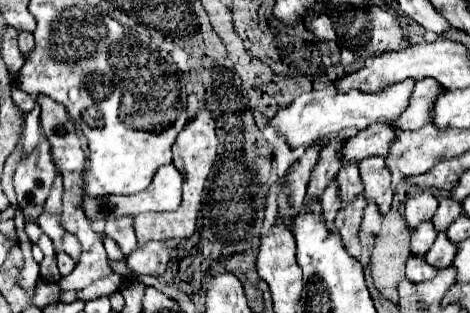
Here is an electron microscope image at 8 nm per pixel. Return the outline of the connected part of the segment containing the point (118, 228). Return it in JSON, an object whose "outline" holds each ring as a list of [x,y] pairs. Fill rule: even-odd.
{"outline":[[[126,216],[126,218],[108,218],[106,220],[106,230],[104,230],[106,236],[114,238],[120,246],[120,250],[128,256],[132,250],[138,248],[138,238],[136,238],[136,232],[134,232],[134,218],[132,216]]]}

